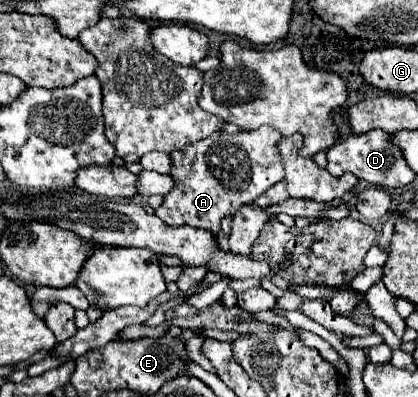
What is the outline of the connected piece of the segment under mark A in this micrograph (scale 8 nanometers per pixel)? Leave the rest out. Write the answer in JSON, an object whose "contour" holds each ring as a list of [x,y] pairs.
{"contour":[[[263,126],[249,132],[239,134],[221,134],[215,132],[215,136],[207,136],[195,144],[187,144],[187,148],[181,148],[179,152],[171,152],[171,178],[175,180],[175,188],[163,198],[163,204],[155,210],[155,214],[169,226],[195,226],[201,230],[211,232],[215,238],[221,232],[221,220],[225,216],[233,216],[243,204],[251,204],[257,196],[261,196],[267,188],[283,180],[283,162],[275,148],[275,144],[283,136],[271,128]]]}

